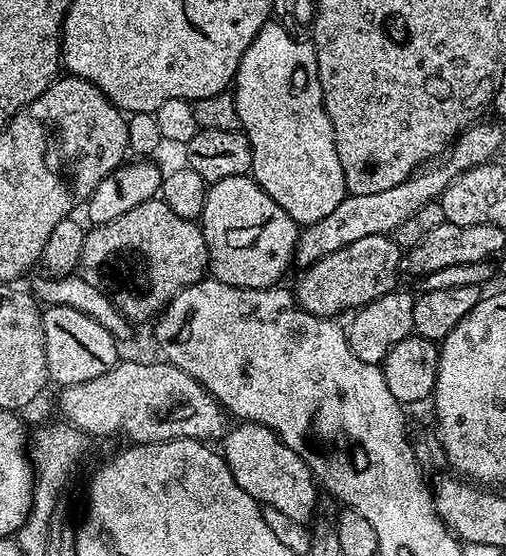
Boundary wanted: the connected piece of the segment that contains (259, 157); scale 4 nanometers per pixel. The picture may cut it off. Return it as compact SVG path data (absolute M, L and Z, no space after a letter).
M275 23L264 25L258 35L254 35L254 43L246 47L246 55L242 55L242 63L238 63L234 82L240 129L248 136L252 148L251 176L300 227L326 219L346 195L342 163L338 159L330 115L326 115L322 99L316 51L304 45L299 45L282 26Z

